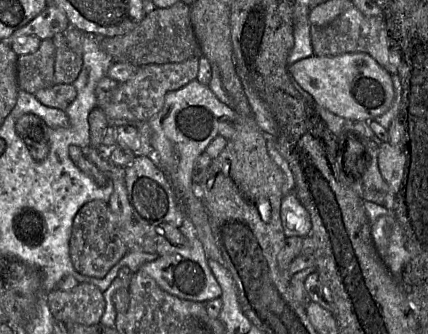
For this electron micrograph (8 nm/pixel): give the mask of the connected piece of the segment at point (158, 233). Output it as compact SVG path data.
M114 177L112 183L113 192L108 202L90 201L74 218L70 256L74 269L84 276L103 278L128 253L146 252L163 256L184 246L188 241L186 234L170 223L147 224L138 221L128 201L125 177Z

